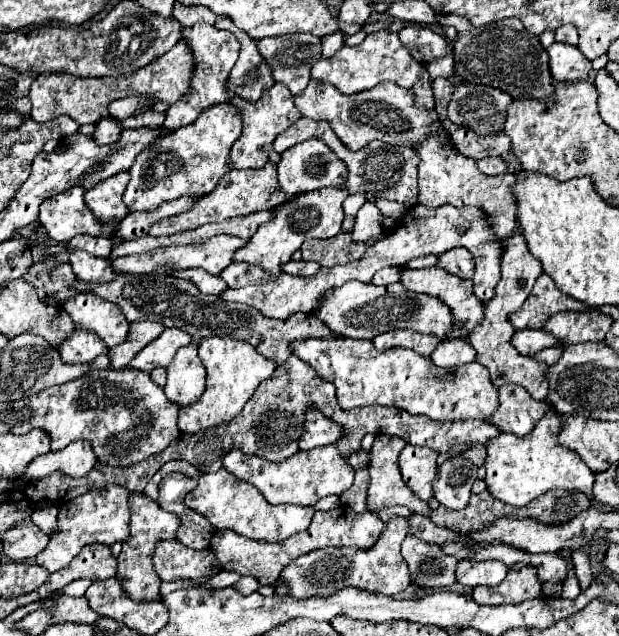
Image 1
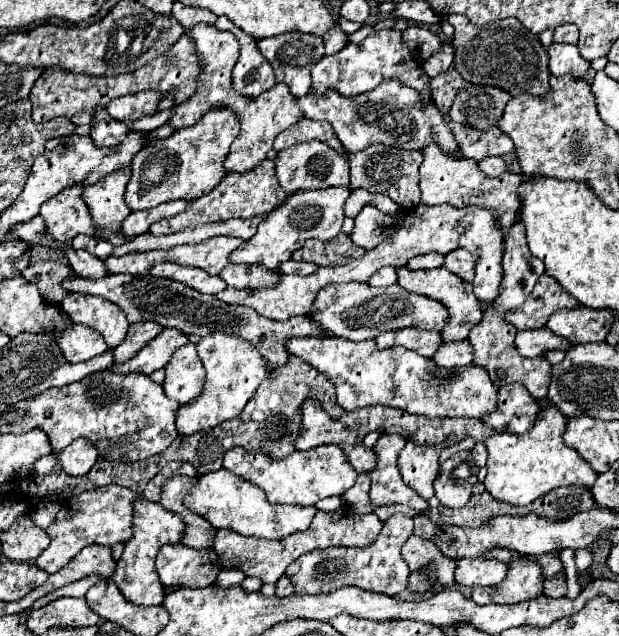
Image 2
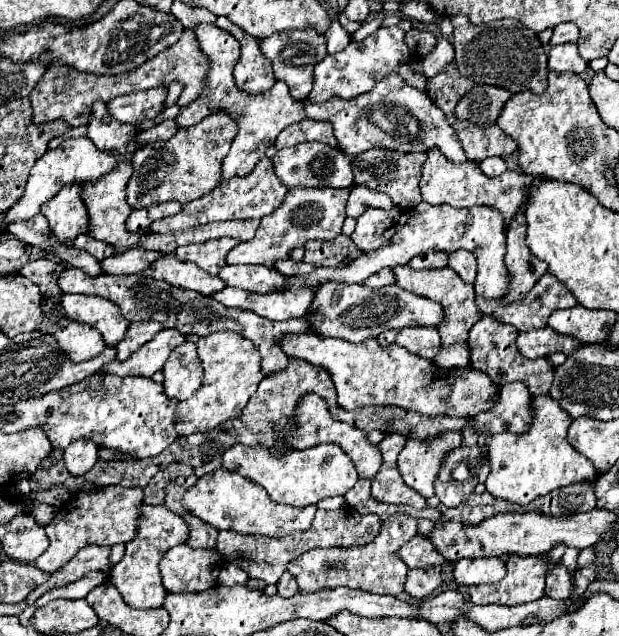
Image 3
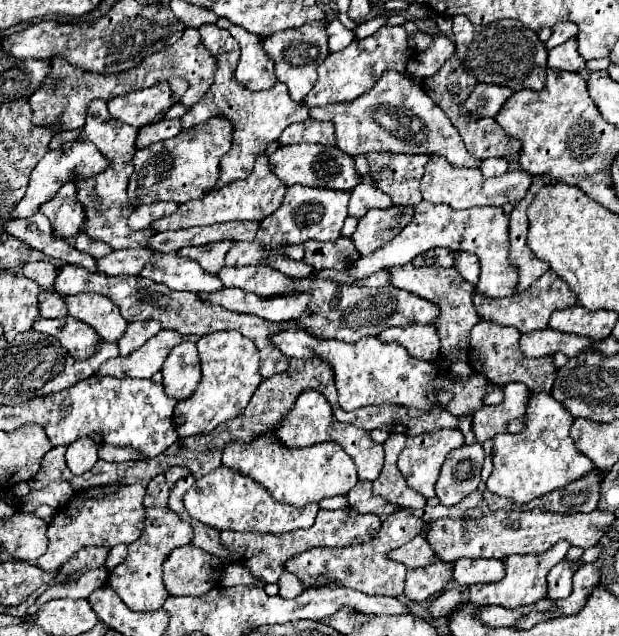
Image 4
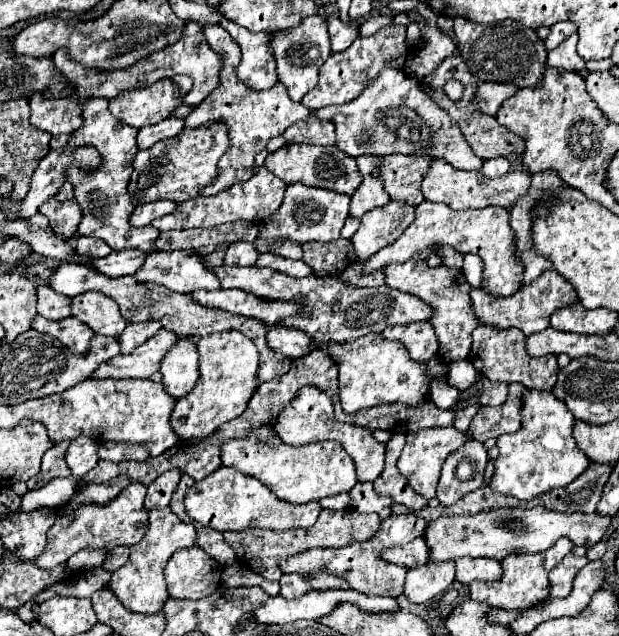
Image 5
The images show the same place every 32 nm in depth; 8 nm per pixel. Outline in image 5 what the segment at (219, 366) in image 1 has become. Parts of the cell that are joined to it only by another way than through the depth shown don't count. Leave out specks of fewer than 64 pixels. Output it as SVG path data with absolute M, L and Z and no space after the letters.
M232 330L202 336L198 340L198 354L200 378L188 396L176 400L170 416L170 426L182 440L206 438L224 422L238 418L246 410L248 400L258 384L254 378L254 372L258 370L258 350L244 334Z

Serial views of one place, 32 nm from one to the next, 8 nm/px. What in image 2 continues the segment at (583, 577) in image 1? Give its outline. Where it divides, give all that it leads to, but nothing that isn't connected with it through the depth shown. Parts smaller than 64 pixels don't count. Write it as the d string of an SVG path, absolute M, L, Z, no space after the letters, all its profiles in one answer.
M588 548L578 550L578 552L576 552L576 566L578 566L578 574L580 574L580 576L582 576L584 570L590 568L590 564L592 564L592 552L590 552Z

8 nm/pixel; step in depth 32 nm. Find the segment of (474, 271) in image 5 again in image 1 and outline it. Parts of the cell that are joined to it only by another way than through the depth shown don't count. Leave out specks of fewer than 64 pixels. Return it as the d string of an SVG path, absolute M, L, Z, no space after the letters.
M454 248L440 256L438 268L446 268L446 270L450 270L450 274L454 274L462 280L472 280L474 258L466 248Z

